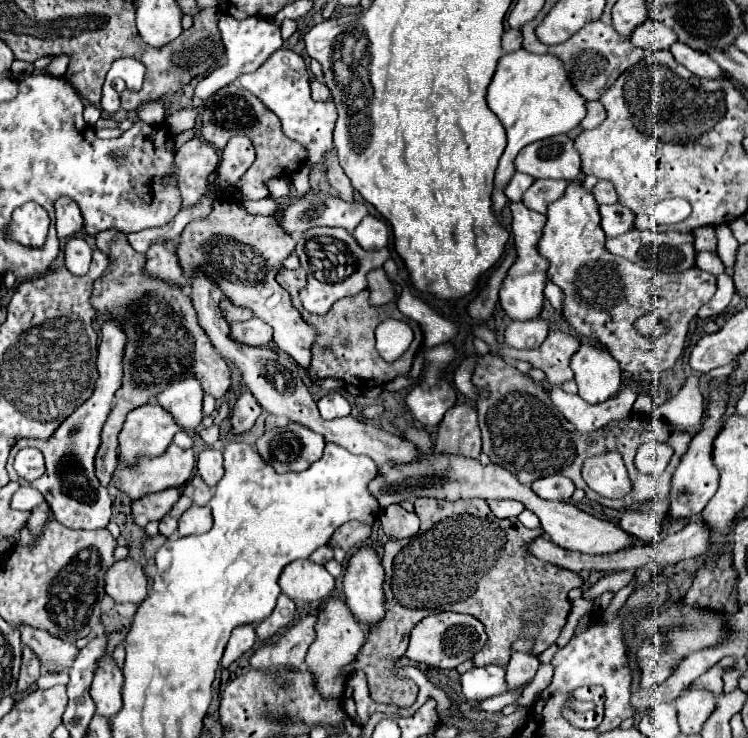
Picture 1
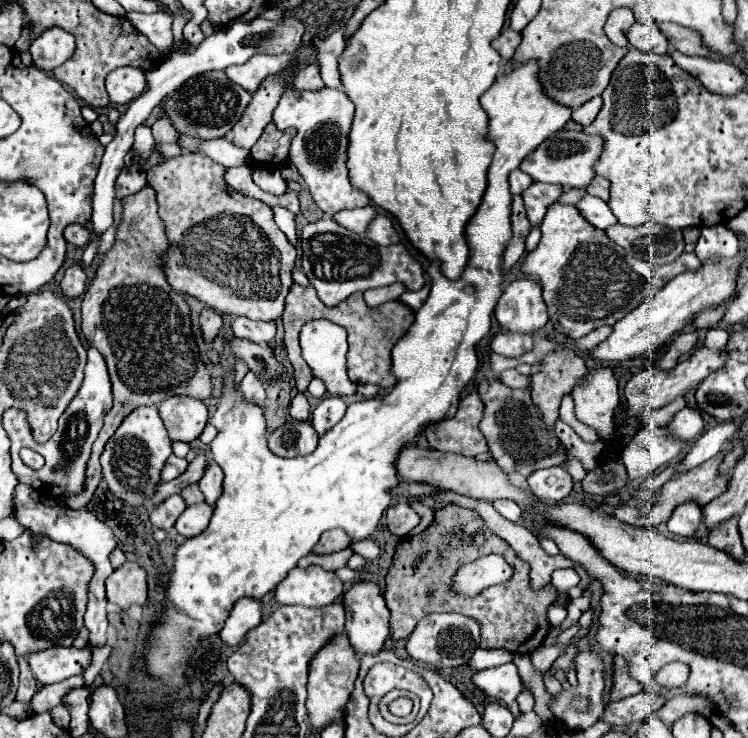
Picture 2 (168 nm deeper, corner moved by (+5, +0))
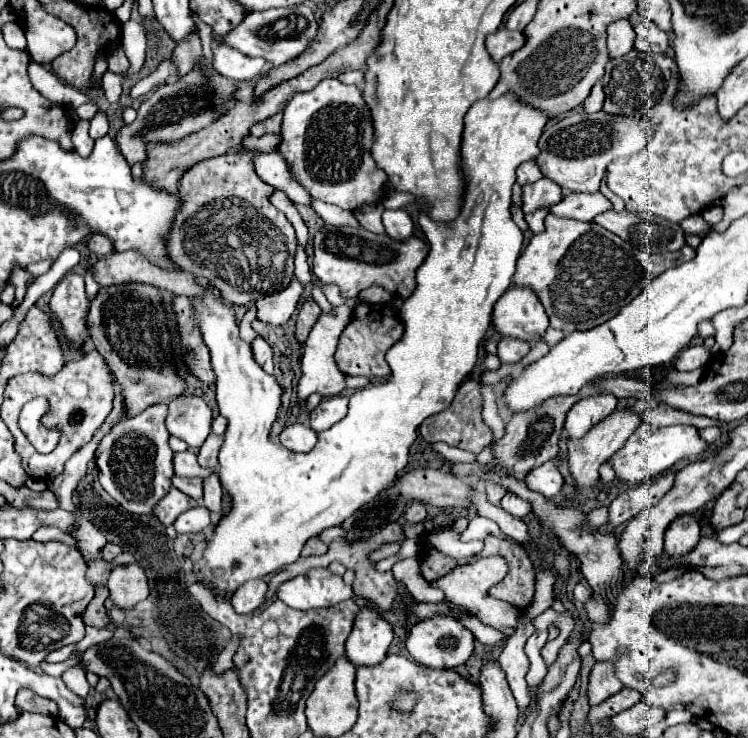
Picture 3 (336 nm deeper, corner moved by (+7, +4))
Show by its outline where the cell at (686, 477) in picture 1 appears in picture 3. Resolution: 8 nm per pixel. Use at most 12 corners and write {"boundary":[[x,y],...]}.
{"boundary":[[679,516],[665,532],[665,552],[681,556],[699,542],[695,516]]}

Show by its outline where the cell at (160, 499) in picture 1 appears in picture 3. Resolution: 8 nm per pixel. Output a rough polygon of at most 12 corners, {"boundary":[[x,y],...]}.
{"boundary":[[207,436],[197,456],[203,468],[217,466],[223,436]]}

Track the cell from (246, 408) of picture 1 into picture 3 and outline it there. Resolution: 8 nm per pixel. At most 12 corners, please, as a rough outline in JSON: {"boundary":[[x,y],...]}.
{"boundary":[[263,338],[251,344],[255,362],[273,374],[273,352]]}

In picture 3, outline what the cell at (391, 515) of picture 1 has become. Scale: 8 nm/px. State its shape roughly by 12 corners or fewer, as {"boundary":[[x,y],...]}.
{"boundary":[[421,502],[405,510],[405,520],[411,524],[423,522],[427,512]]}

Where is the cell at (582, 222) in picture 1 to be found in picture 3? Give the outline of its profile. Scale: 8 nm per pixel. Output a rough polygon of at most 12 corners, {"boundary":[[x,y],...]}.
{"boundary":[[549,214],[513,282],[551,326],[607,322],[691,258],[633,248],[599,224]]}

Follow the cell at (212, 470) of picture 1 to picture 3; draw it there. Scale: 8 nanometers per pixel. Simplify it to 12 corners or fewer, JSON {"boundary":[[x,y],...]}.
{"boundary":[[217,474],[203,480],[203,504],[221,512],[223,488]]}

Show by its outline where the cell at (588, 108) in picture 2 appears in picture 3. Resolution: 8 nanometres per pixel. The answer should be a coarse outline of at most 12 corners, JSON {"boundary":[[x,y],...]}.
{"boundary":[[595,84],[583,110],[587,114],[599,112],[603,106],[603,88]]}

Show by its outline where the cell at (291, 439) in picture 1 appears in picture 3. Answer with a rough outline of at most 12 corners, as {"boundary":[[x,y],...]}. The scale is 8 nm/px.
{"boundary":[[303,422],[283,428],[279,442],[291,452],[309,452],[317,432]]}

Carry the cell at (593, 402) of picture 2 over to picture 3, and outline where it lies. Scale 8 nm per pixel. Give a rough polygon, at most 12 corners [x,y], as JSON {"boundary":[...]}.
{"boundary":[[613,394],[579,400],[565,418],[571,440],[617,408]]}

